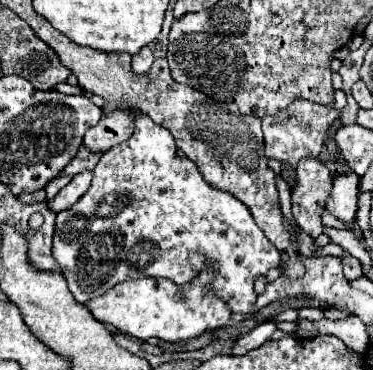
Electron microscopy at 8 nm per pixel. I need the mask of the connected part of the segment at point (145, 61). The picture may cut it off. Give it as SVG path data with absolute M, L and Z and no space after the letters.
M147 46L147 48L141 48L141 52L133 54L133 62L131 62L133 72L135 72L135 74L145 74L145 72L151 68L153 60L155 60L155 58L153 58L153 52L149 50L149 46Z

